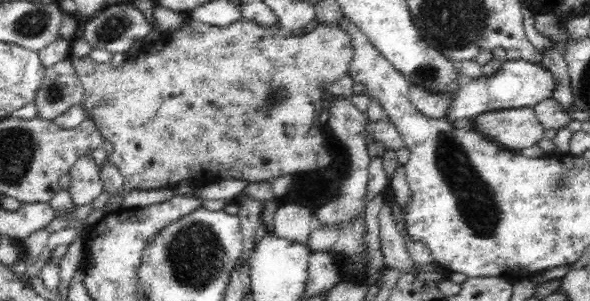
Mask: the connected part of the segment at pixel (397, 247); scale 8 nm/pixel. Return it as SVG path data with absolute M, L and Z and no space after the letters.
M385 201L379 211L378 218L384 266L398 268L402 274L417 274L416 263L411 259L405 242L397 229L397 222L393 219L391 202Z

